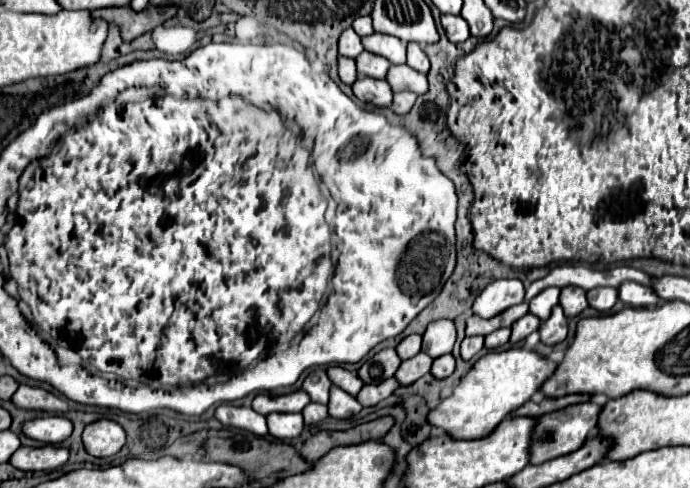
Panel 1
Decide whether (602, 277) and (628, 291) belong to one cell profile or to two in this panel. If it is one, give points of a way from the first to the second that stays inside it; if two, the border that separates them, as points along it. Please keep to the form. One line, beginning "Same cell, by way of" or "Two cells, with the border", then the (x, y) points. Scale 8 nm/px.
Two cells, with the border (618, 289), (619, 286), (623, 284), (623, 282), (628, 281), (633, 281), (639, 284), (644, 284), (645, 286), (652, 287)

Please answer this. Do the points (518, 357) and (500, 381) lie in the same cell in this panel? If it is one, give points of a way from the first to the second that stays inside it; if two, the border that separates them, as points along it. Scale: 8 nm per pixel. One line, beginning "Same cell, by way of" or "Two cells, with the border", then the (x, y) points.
Same cell, by way of (510, 363)

